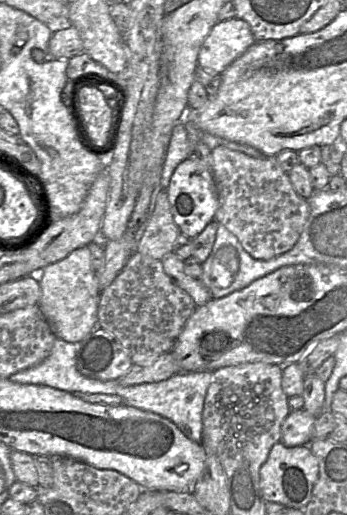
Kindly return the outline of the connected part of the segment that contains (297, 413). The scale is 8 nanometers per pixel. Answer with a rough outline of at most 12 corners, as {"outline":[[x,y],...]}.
{"outline":[[304,408],[282,423],[287,447],[309,445],[315,417]]}

